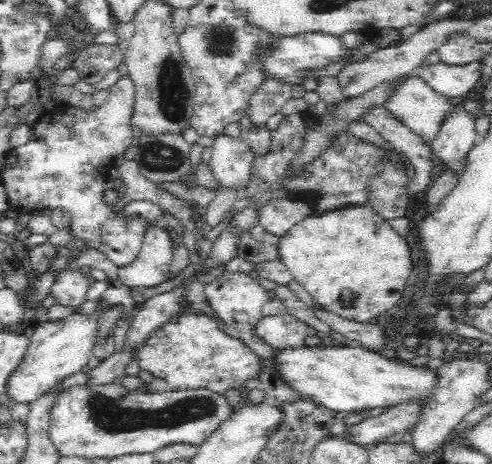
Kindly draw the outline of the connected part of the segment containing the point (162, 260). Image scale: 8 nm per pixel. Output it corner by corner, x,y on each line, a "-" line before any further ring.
150,226
146,230
141,250
139,250
139,254
135,260
127,266
118,267
118,279
130,288
138,286
143,286
143,288
159,286
161,282
165,282
170,276
169,270
172,268
173,257
174,243
166,229
163,227

